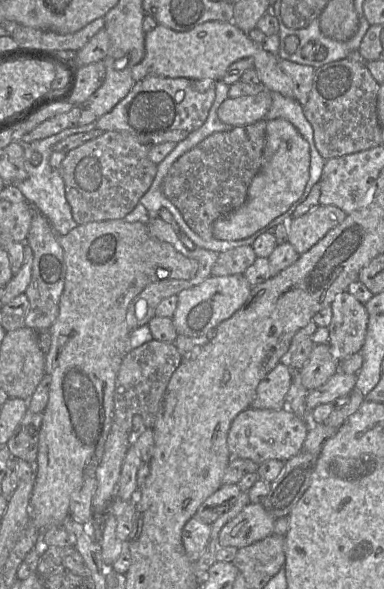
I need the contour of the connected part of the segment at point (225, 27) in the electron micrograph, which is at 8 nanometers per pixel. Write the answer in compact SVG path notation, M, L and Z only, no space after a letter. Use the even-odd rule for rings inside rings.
M207 21L187 31L176 31L162 24L145 34L145 56L132 67L132 77L138 82L150 75L169 78L212 79L222 81L228 67L243 58L252 58L260 83L271 92L278 92L285 97L294 98L293 84L289 76L281 69L277 55L264 50L255 43L233 22Z

